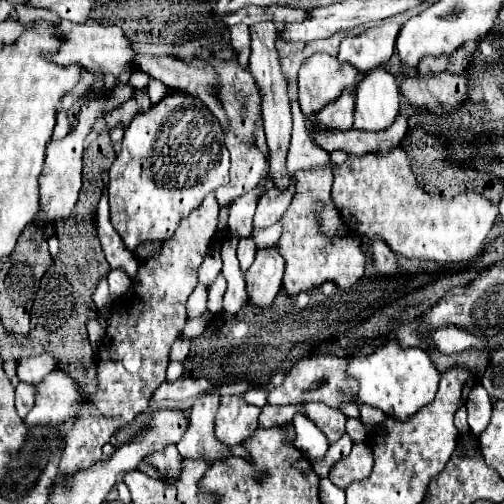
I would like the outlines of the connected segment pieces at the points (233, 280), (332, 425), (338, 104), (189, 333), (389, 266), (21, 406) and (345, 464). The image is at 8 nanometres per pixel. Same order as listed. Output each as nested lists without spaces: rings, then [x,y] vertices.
[[[228,237],[222,245],[222,261],[224,261],[222,275],[228,281],[228,289],[224,293],[222,305],[224,305],[224,311],[228,313],[236,313],[248,301],[246,287],[244,287],[244,275],[236,259],[236,245],[238,245],[238,237]]]
[[[306,403],[304,415],[326,435],[328,443],[336,443],[344,435],[346,415],[342,411],[326,407],[322,403]]]
[[[354,91],[342,93],[334,103],[326,105],[318,115],[318,123],[332,129],[350,129],[354,123]]]
[[[194,317],[194,319],[188,319],[186,321],[186,327],[184,327],[184,335],[188,339],[194,339],[194,337],[200,337],[204,333],[208,325],[208,319],[206,317]]]
[[[378,239],[370,241],[370,251],[374,255],[374,265],[376,269],[382,269],[384,273],[394,273],[396,271],[396,255],[390,251],[390,247],[386,247],[384,241],[378,243]]]
[[[20,383],[16,387],[16,411],[18,411],[18,415],[24,419],[26,413],[32,409],[32,405],[34,405],[34,385]]]
[[[354,443],[350,455],[336,463],[334,469],[330,471],[330,481],[336,487],[346,489],[350,483],[366,479],[372,471],[372,465],[374,465],[372,447],[368,443]]]

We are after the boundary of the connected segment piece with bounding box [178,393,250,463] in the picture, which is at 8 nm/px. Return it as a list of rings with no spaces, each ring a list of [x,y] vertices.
[[[208,393],[206,397],[198,397],[190,409],[190,427],[178,443],[178,451],[182,457],[190,459],[214,459],[222,461],[226,457],[239,456],[249,460],[250,455],[242,445],[226,447],[214,435],[214,417],[218,411],[220,397],[216,393]]]

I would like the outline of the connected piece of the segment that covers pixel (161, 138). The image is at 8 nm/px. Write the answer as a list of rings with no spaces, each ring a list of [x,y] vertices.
[[[168,93],[160,103],[150,107],[148,113],[138,113],[124,131],[124,141],[110,167],[108,183],[110,223],[120,233],[124,247],[134,251],[144,241],[170,239],[178,223],[184,219],[184,213],[188,217],[208,193],[230,181],[228,167],[230,161],[224,159],[222,127],[200,99],[182,93]]]

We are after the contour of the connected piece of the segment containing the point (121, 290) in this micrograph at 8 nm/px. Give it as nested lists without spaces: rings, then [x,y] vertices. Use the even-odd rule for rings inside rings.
[[[122,268],[111,270],[107,276],[110,295],[113,300],[118,299],[120,295],[124,295],[132,286],[131,278]]]

